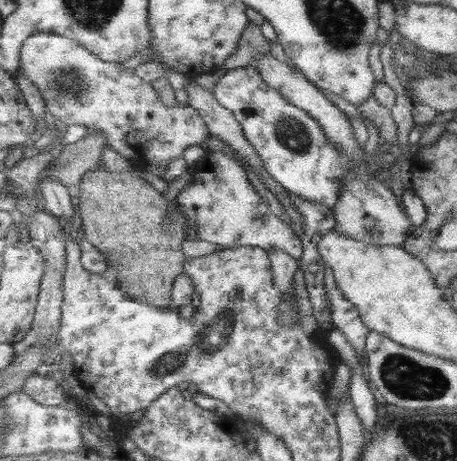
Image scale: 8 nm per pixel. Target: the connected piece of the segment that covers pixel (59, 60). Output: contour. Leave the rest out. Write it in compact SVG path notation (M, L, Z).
M34 34L23 44L19 60L19 70L40 89L53 122L84 124L89 134L102 133L108 147L159 178L164 178L168 165L188 147L202 146L208 139L209 126L195 107L180 104L168 108L152 83L140 78L139 71L131 71L123 63L106 62L70 37Z

